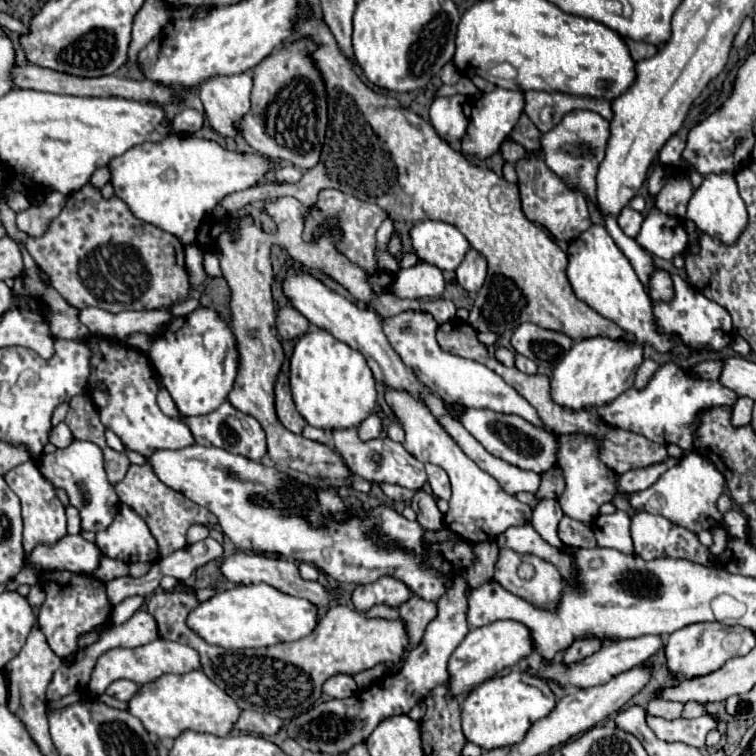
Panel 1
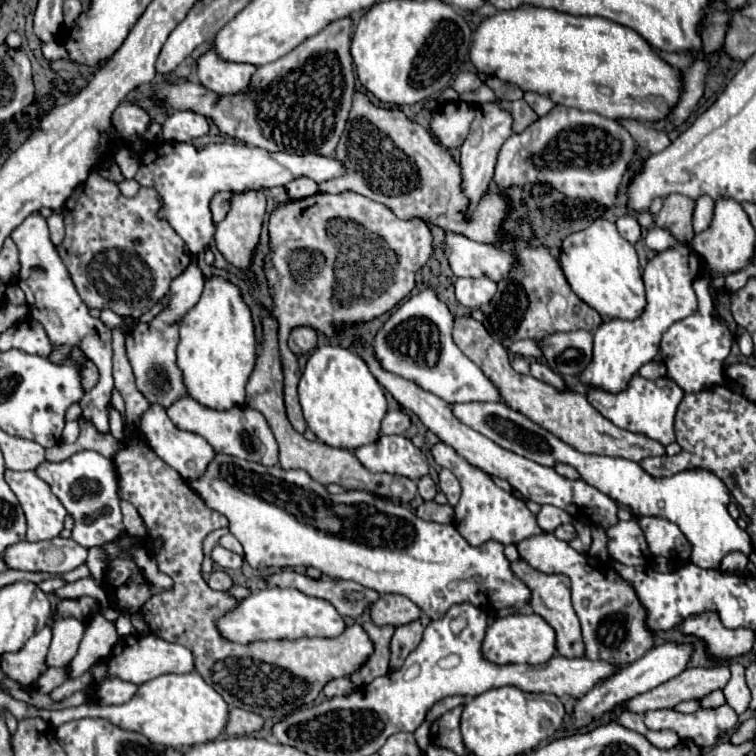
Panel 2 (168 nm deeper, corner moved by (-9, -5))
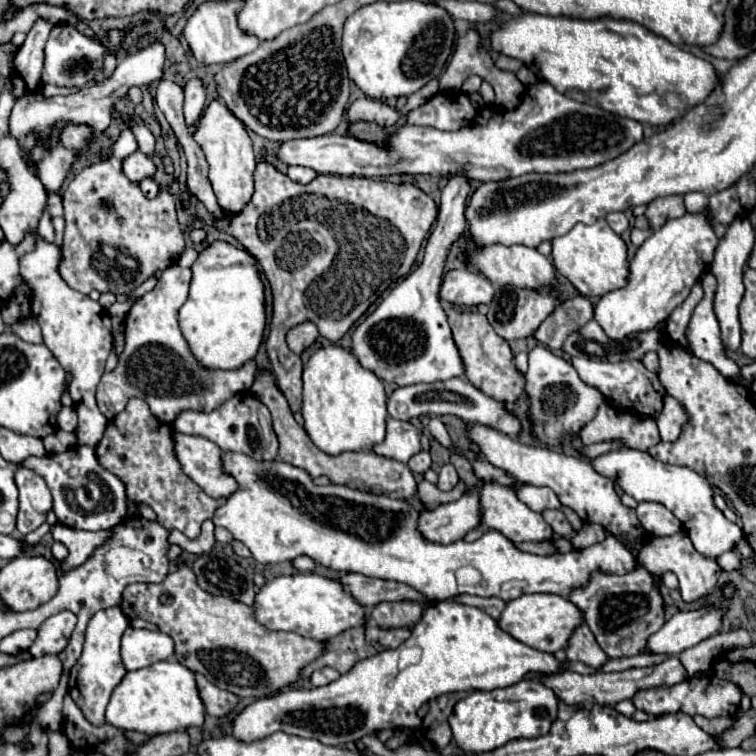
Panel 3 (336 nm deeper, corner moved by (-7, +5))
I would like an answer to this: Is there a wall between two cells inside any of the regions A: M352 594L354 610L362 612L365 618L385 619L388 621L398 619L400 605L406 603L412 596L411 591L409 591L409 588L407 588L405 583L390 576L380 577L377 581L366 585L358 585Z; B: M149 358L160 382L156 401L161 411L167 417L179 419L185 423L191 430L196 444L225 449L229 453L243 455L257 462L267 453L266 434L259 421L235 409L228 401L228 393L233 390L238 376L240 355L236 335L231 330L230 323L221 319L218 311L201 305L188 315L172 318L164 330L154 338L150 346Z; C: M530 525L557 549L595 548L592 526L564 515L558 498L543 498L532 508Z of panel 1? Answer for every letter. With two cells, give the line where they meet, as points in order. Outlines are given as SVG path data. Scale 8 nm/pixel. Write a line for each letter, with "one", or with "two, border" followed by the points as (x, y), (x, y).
A: two, border (398, 608), (387, 604), (377, 604), (362, 612)
B: two, border (160, 384), (163, 385), (177, 409), (186, 415), (205, 414), (227, 400)
C: two, border (564, 516), (558, 523), (557, 535), (565, 547)

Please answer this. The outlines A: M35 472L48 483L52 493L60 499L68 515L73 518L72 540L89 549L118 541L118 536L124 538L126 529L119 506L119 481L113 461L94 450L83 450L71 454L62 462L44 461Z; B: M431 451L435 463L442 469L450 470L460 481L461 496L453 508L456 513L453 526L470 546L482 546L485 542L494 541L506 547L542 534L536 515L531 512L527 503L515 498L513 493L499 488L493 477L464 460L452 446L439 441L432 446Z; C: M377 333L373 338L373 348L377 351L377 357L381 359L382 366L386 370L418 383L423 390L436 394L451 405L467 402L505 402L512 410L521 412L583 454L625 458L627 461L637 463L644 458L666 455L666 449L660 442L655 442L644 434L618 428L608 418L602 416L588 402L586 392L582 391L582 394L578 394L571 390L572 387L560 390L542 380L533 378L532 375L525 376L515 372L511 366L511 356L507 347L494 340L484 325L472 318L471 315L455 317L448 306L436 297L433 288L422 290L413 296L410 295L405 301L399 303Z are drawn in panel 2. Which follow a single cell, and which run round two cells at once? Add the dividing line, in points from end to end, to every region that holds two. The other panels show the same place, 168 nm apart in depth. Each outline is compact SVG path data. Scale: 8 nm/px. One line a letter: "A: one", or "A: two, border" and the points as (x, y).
A: one
B: one
C: two, border (455, 317), (450, 334), (452, 340), (497, 387), (504, 401)

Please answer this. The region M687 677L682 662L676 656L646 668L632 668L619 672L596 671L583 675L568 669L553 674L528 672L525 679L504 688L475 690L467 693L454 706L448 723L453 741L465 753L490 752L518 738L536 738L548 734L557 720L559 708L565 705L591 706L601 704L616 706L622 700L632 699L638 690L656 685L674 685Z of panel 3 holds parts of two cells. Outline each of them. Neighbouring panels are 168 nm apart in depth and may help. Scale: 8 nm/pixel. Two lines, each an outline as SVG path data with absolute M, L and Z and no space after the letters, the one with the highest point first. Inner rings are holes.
M676 656L666 658L664 662L656 666L632 668L619 672L596 671L593 674L583 675L568 669L563 669L553 674L528 672L525 675L525 679L540 680L542 684L545 684L548 688L553 690L562 706L575 705L577 707L588 707L594 704L616 706L616 704L622 702L622 700L632 699L632 696L634 696L638 690L652 688L656 685L678 684L678 682L684 680L685 677L687 677L686 669Z
M523 679L504 688L475 690L454 706L448 723L453 741L465 753L490 752L518 738L536 738L548 734L561 704L554 691L540 680Z

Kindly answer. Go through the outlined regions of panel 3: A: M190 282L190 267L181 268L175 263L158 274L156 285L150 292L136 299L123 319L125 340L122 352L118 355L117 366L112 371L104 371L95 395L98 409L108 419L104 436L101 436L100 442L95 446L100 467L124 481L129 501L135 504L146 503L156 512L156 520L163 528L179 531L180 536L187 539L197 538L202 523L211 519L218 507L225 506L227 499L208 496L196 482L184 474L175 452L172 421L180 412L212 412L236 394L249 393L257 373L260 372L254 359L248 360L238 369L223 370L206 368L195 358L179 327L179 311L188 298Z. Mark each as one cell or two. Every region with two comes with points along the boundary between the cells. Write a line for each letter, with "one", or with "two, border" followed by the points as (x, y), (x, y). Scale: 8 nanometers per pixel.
A: two, border (108, 421), (122, 411), (132, 398), (140, 398), (158, 419), (170, 425)

